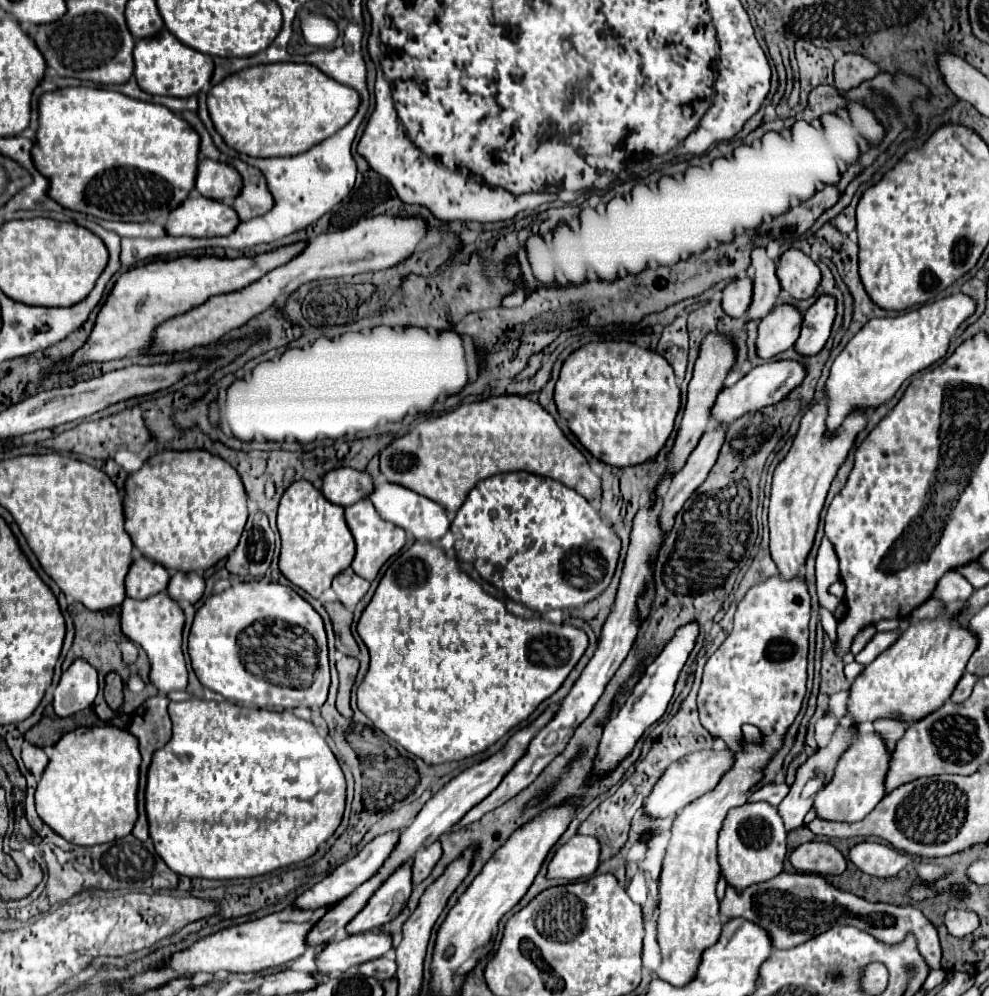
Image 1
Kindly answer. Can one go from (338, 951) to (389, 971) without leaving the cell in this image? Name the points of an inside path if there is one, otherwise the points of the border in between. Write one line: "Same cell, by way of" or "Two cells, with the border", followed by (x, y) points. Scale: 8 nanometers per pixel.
Two cells, with the border (359, 966), (362, 965), (362, 963), (367, 963), (368, 961), (373, 961), (374, 959), (379, 959), (392, 954)

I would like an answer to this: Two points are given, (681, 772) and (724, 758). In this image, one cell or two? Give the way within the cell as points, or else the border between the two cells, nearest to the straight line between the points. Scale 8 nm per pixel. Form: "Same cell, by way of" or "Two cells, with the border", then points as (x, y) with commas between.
Same cell, by way of (702, 768)

